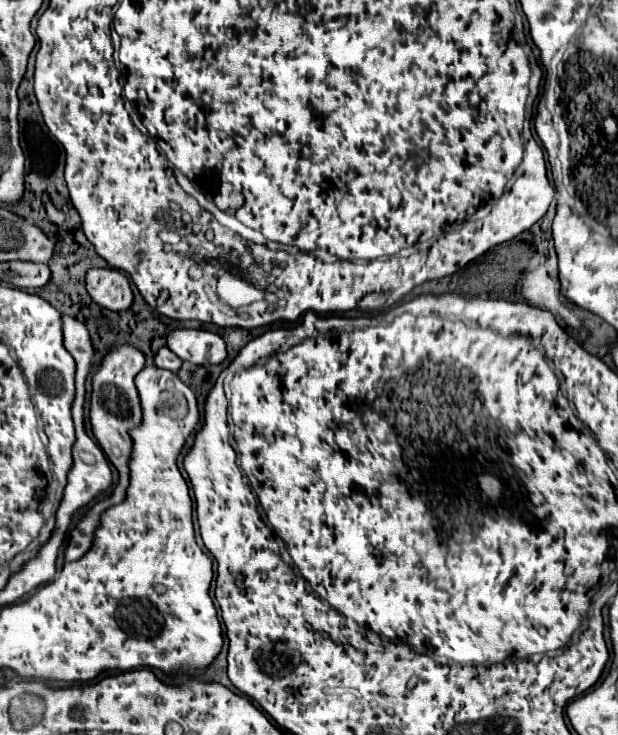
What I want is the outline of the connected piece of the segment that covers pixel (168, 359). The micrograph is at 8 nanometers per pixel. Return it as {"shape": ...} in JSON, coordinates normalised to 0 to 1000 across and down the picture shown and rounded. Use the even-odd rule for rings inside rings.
{"shape":[[[270,472],[257,475],[251,483],[251,497],[261,502],[273,502],[280,507],[293,502],[293,494],[296,491],[290,491],[290,486],[283,486],[283,480],[277,480],[277,475],[270,475]]]}

